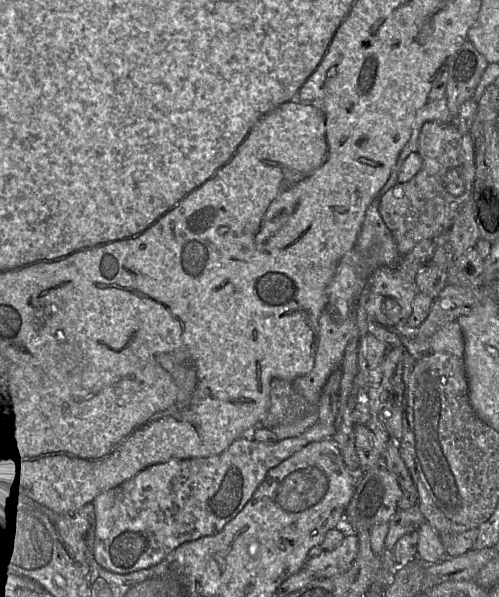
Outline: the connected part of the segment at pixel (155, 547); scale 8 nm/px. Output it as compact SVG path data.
M317 422L301 435L275 443L242 436L214 456L169 460L145 468L93 500L96 562L108 571L128 574L160 563L183 543L220 532L251 499L271 468L311 442L332 438L335 432L332 425Z

